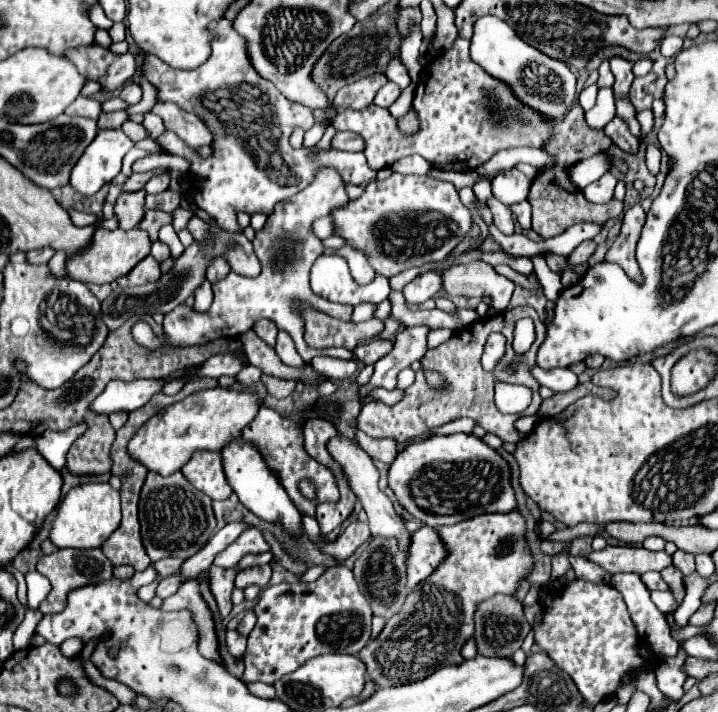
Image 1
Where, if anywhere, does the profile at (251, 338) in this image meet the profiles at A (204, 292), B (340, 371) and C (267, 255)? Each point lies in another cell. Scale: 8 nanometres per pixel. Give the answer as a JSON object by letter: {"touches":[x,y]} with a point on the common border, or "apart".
{"A":"apart","B":{"touches":[313,369]},"C":{"touches":[244,332]}}

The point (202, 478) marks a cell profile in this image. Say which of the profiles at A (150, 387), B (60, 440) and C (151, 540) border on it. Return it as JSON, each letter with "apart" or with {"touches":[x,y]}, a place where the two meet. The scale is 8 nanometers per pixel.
{"A":"apart","B":"apart","C":{"touches":[194,486]}}

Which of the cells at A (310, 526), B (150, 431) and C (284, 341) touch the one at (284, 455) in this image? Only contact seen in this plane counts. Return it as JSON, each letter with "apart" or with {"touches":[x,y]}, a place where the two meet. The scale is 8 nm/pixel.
{"A":{"touches":[307,515]},"B":{"touches":[252,420]},"C":"apart"}

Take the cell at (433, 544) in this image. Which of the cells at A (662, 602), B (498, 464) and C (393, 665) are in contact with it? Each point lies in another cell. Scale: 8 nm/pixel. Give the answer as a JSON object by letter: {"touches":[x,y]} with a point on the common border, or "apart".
{"A":"apart","B":{"touches":[428,525]},"C":{"touches":[441,561]}}

